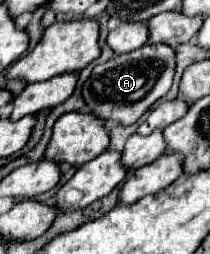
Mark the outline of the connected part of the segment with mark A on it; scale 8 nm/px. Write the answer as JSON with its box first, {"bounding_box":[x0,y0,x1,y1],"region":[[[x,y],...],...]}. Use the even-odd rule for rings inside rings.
{"bounding_box":[83,44,175,124],"region":[[[145,44],[133,52],[117,54],[105,64],[93,68],[89,80],[83,84],[85,104],[95,116],[103,120],[119,120],[121,124],[135,124],[159,98],[163,98],[173,82],[175,50],[167,44]]]}

